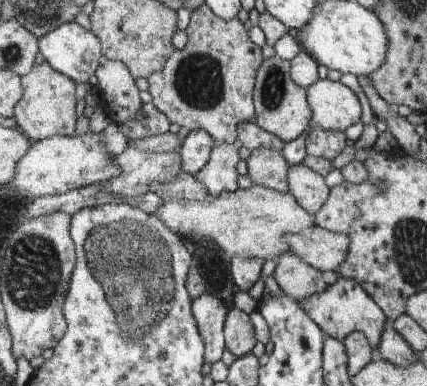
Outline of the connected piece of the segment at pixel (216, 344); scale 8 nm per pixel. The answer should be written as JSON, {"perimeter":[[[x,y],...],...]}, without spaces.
{"perimeter":[[[205,292],[192,299],[192,312],[195,314],[200,332],[205,338],[208,356],[205,362],[216,363],[221,358],[221,354],[225,352],[223,322],[225,322],[227,306],[219,296]]]}

